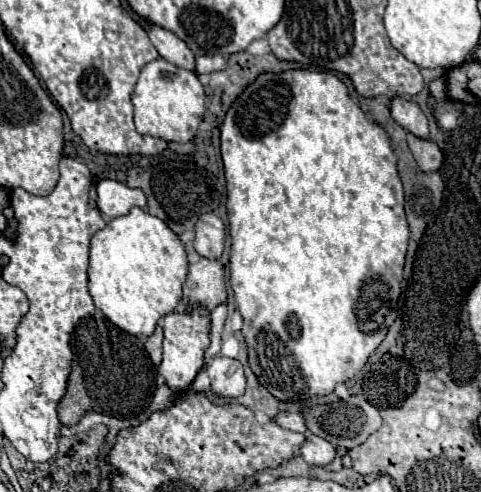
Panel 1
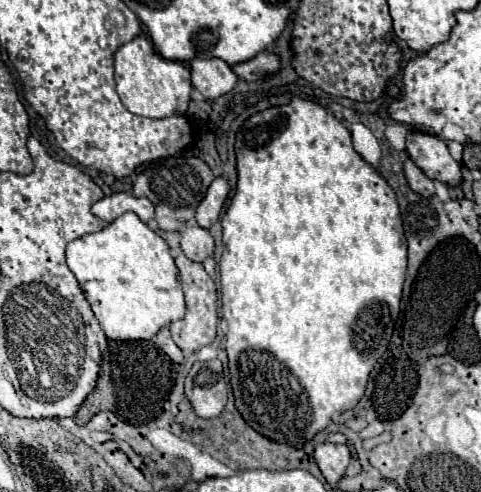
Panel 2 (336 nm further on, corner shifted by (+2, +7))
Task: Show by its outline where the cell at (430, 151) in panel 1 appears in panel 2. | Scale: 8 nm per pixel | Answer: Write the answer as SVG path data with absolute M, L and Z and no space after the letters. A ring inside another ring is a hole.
M410 158L404 162L404 174L406 174L408 186L410 186L416 194L420 194L420 196L424 196L424 198L434 196L434 182L432 182L430 178L426 178L424 172L422 172Z

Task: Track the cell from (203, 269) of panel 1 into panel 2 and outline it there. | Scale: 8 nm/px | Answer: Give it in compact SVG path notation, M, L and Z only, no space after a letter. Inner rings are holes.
M186 226L180 238L182 252L196 262L204 262L214 252L214 238L208 230L200 226Z

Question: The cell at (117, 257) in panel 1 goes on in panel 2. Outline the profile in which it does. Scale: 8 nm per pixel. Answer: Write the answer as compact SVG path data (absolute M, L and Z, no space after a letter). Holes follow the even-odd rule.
M132 212L116 218L100 232L72 240L66 246L66 258L108 340L150 340L154 334L158 334L160 328L180 320L186 312L178 268L170 256L166 242Z

